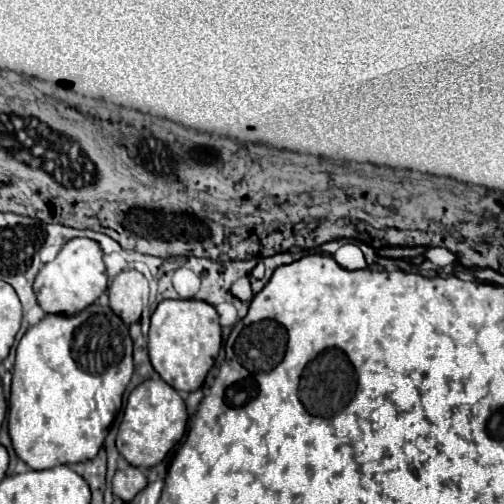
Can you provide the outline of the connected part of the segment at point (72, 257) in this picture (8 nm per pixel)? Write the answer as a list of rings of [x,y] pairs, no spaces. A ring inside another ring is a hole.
[[[70,239],[56,255],[56,259],[40,269],[34,281],[34,293],[44,313],[70,317],[96,303],[96,299],[106,291],[106,285],[108,277],[106,267],[102,263],[100,245],[90,239]]]

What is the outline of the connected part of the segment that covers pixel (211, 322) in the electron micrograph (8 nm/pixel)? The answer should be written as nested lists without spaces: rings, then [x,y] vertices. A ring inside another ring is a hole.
[[[166,299],[152,313],[148,333],[148,353],[156,373],[176,391],[196,391],[202,387],[214,359],[222,347],[222,327],[212,305],[196,299]]]

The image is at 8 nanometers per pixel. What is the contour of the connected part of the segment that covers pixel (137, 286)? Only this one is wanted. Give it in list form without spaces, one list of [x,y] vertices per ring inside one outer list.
[[[122,271],[108,287],[110,309],[126,323],[140,321],[142,309],[148,303],[148,281],[138,271]]]

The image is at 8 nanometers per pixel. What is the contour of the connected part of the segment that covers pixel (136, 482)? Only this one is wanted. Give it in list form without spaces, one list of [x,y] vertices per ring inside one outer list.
[[[128,467],[124,471],[116,471],[112,479],[112,491],[122,501],[132,501],[136,493],[146,487],[146,477],[138,467]]]

